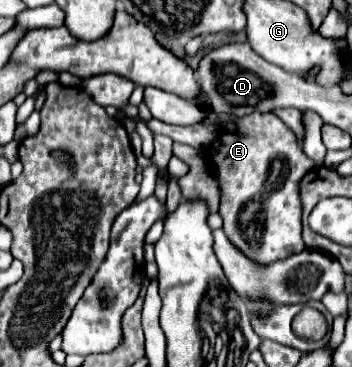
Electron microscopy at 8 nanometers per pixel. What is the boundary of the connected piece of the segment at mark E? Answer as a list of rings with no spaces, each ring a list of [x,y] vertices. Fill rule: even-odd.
[[[253,112],[237,120],[235,130],[217,132],[209,144],[209,164],[219,180],[223,230],[253,260],[271,262],[305,248],[301,240],[299,180],[315,164],[299,150],[295,134],[271,112]]]

